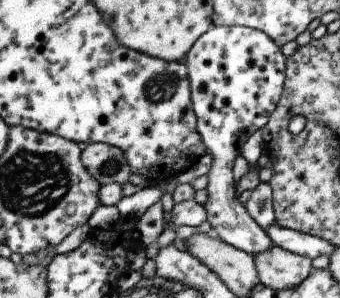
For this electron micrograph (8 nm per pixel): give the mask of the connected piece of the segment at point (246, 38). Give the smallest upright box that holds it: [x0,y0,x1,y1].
[186,26,287,253]

